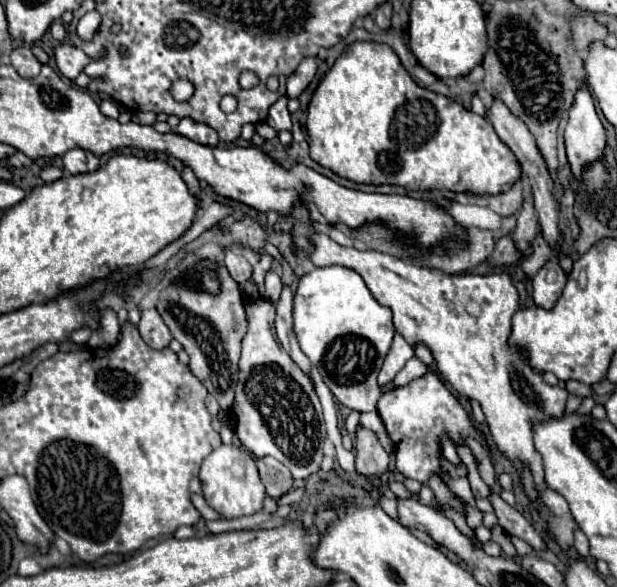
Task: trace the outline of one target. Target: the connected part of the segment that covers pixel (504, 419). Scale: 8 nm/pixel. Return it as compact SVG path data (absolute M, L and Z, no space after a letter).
M312 233L310 243L314 249L308 259L316 267L342 265L356 271L364 279L372 297L380 305L392 309L396 331L400 331L410 345L416 341L426 343L440 375L452 385L452 389L460 397L476 399L482 405L496 449L514 461L516 467L530 467L536 487L542 491L540 501L554 513L550 519L554 539L562 549L570 547L574 541L574 521L568 503L562 495L546 487L542 457L536 453L532 443L532 421L560 417L566 407L568 391L544 383L542 375L528 367L524 355L506 343L508 333L512 331L512 315L520 301L512 275L446 275L378 251L342 247L326 233Z

